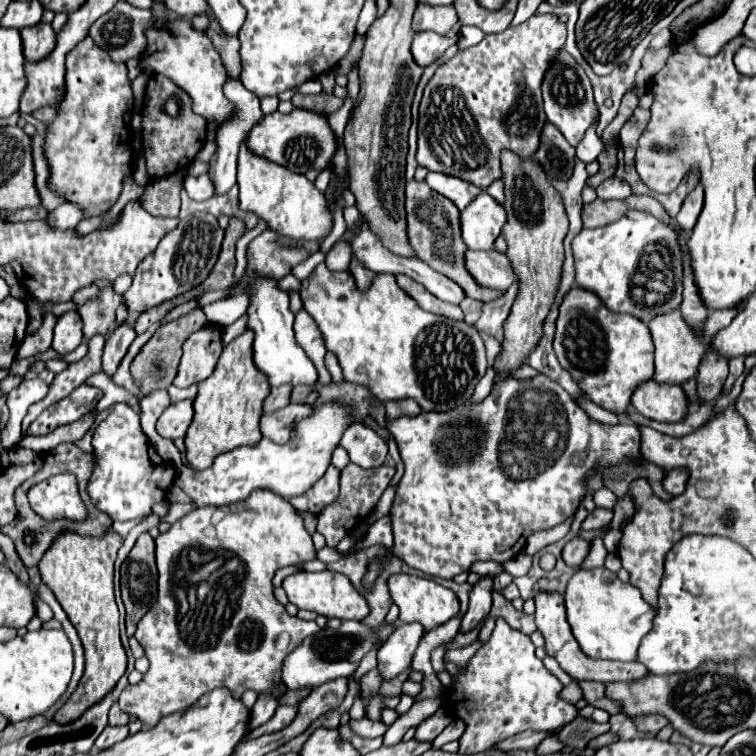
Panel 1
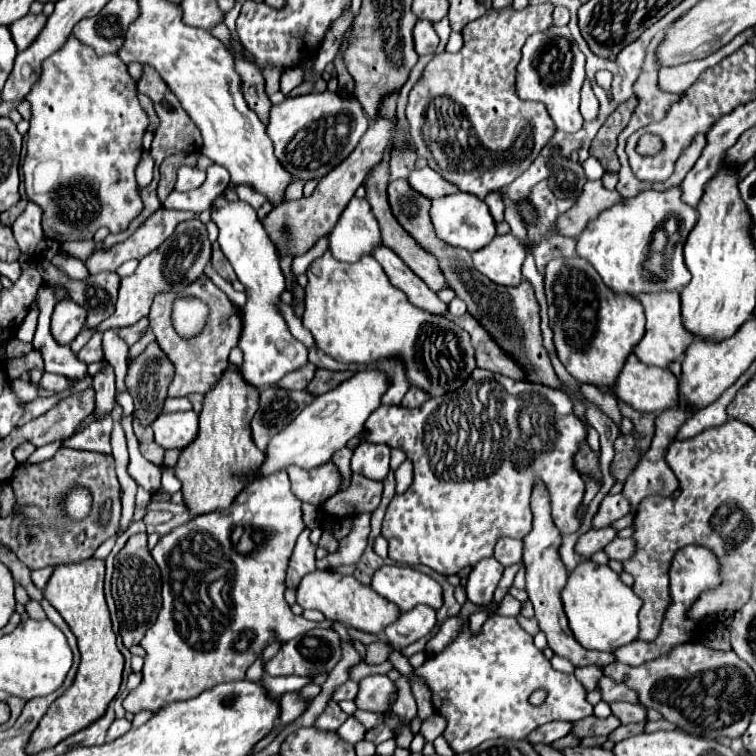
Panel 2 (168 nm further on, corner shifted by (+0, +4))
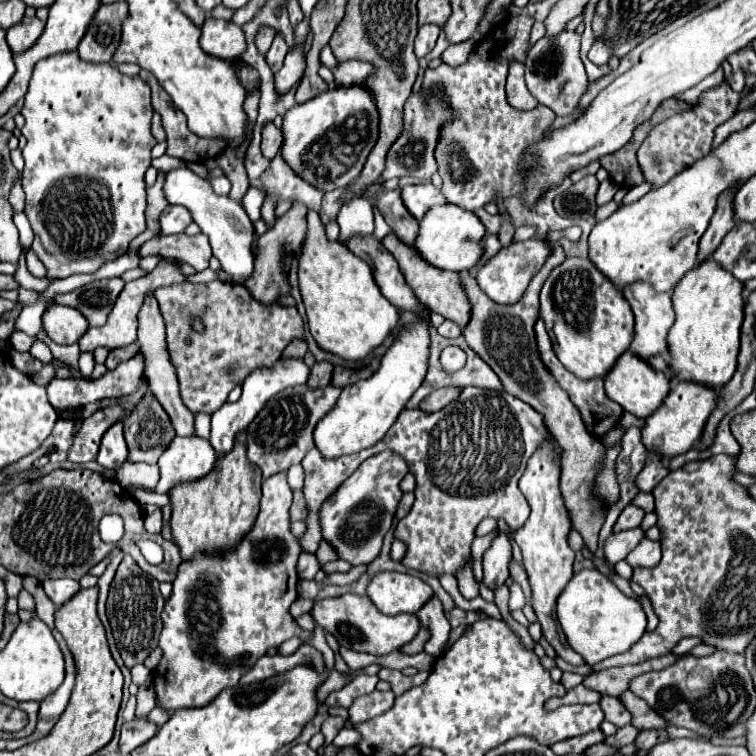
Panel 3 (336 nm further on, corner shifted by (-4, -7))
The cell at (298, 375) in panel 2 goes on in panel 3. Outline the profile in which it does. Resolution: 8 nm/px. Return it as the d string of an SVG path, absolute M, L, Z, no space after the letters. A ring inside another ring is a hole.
M317 362L309 372L307 386L313 388L313 390L315 388L325 388L331 382L331 372L333 372L333 366L329 362Z

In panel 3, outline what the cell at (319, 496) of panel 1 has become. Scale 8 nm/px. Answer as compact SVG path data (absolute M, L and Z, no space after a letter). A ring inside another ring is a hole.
M297 464L297 466L291 466L287 470L287 480L289 480L289 486L293 490L303 490L303 468Z

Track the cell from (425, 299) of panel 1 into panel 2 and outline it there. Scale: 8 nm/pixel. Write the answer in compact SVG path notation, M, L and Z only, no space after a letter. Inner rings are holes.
M379 245L379 249L375 249L375 253L371 255L379 261L391 285L401 289L415 307L423 311L431 311L431 313L447 311L447 305L437 297L437 293L427 289L427 285L387 245Z

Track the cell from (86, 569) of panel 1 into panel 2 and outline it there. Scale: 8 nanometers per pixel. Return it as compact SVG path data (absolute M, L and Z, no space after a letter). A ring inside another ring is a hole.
M91 557L81 563L55 567L45 587L45 599L59 611L59 615L65 619L65 623L77 637L81 663L73 685L55 699L51 709L45 713L43 721L31 733L31 743L27 743L27 753L39 753L43 749L51 749L51 745L57 745L59 741L71 737L71 733L79 733L79 729L93 725L107 711L107 705L113 701L113 697L119 691L121 673L123 673L123 655L117 649L117 637L111 629L109 609L103 595L103 575L105 575L105 563L101 559Z

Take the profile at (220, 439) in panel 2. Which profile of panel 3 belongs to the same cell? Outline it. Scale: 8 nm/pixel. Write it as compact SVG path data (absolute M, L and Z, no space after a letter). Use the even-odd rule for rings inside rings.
M243 430L235 436L235 448L221 454L207 476L171 488L171 530L179 544L181 558L189 560L199 550L233 548L255 522L261 500L261 482L261 468L247 460L247 434Z

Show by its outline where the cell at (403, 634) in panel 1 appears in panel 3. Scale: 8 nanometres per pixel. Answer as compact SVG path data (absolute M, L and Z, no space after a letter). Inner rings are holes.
M431 598L427 606L423 606L419 612L417 612L417 618L421 622L421 626L429 632L429 640L425 644L425 652L431 654L431 656L439 656L443 652L443 646L449 638L449 622L443 614L443 606L437 598Z

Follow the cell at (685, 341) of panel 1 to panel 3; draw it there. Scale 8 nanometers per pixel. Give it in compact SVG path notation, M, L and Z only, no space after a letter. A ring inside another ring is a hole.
M629 284L623 290L623 296L627 298L627 302L631 304L633 314L635 314L635 340L633 340L629 350L635 356L639 356L641 360L649 360L649 358L653 358L657 354L667 356L669 354L669 340L667 340L667 336L669 336L669 328L675 322L671 294L669 292L657 294L655 290L649 288L649 284Z

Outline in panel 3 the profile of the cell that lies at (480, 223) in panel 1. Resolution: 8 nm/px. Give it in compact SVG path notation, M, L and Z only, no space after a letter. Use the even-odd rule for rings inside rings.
M443 204L437 208L431 208L423 220L419 222L419 236L415 242L415 248L419 254L433 266L443 270L471 270L475 268L483 258L483 238L487 230L481 224L481 220L475 216L475 212L463 210L455 204Z

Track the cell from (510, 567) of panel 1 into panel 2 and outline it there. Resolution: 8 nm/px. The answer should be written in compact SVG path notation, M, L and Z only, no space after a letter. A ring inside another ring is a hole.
M495 557L481 559L469 573L469 581L467 581L469 601L477 605L489 605L493 599L493 591L503 575L503 569L505 567Z

